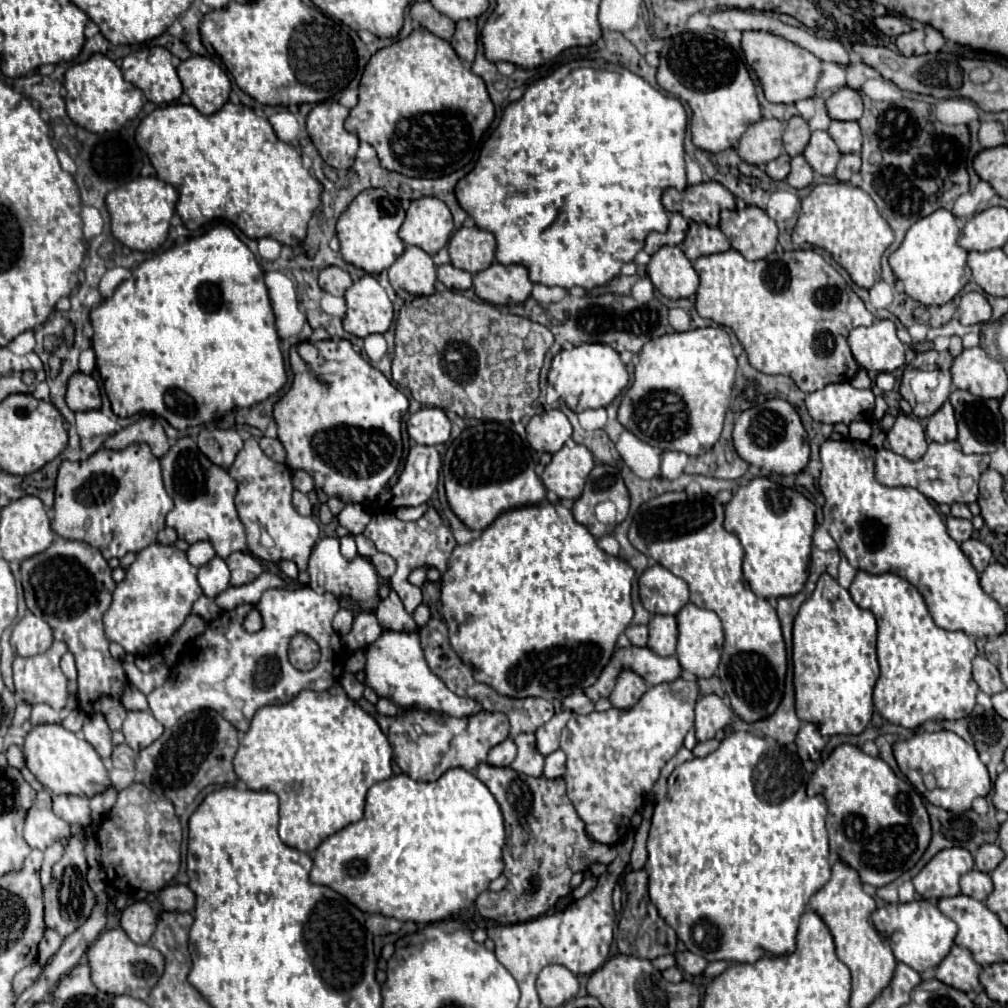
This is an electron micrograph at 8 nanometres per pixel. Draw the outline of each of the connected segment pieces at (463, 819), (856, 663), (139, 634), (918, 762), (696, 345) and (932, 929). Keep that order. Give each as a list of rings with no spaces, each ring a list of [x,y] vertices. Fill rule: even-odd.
[[[450,769],[434,783],[418,783],[402,773],[374,783],[366,795],[364,817],[320,843],[310,881],[334,889],[364,913],[428,925],[474,905],[474,899],[504,869],[502,845],[504,819],[500,807],[476,775],[464,769]]]
[[[828,573],[820,575],[814,593],[802,603],[794,619],[794,697],[796,713],[802,721],[814,723],[824,737],[830,735],[860,735],[872,719],[872,691],[878,681],[876,661],[876,619],[870,611],[860,609],[846,589],[842,589]]]
[[[154,543],[142,549],[126,571],[126,579],[118,583],[114,601],[104,613],[106,637],[136,657],[156,655],[162,641],[168,641],[176,633],[176,629],[192,613],[194,601],[202,595],[196,573],[198,569],[188,563],[186,553],[174,545]]]
[[[920,731],[912,739],[906,741],[896,741],[894,743],[894,757],[904,773],[904,777],[936,807],[954,811],[954,813],[964,813],[970,809],[972,801],[976,797],[988,795],[992,783],[986,765],[980,761],[974,745],[968,745],[962,737],[954,735],[952,731]],[[932,773],[936,777],[936,789],[928,791],[922,783],[924,775]]]
[[[720,327],[690,329],[652,339],[638,353],[634,383],[622,397],[618,421],[644,443],[700,455],[718,441],[736,375],[730,337]]]
[[[926,899],[912,903],[888,903],[884,907],[878,907],[872,913],[872,921],[880,931],[880,935],[884,935],[886,941],[890,943],[896,961],[912,967],[918,973],[936,969],[938,963],[942,963],[950,947],[954,945],[954,937],[958,931],[956,923]]]

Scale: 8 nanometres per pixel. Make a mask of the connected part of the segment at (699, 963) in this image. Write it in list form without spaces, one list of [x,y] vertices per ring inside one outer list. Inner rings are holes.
[[[690,951],[678,953],[676,957],[678,957],[680,967],[682,967],[686,973],[690,973],[690,975],[702,975],[702,973],[704,973],[704,969],[708,967],[708,961],[706,961],[704,957],[694,955],[694,953],[690,953]]]

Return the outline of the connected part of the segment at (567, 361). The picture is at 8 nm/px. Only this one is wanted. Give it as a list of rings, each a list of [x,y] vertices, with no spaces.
[[[584,343],[570,351],[562,349],[554,355],[548,371],[548,383],[574,413],[582,413],[584,409],[608,407],[628,385],[628,373],[620,361],[620,355],[612,347],[606,347],[604,343]]]

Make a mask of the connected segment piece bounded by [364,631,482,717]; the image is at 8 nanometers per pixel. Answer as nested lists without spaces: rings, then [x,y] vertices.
[[[384,631],[382,637],[366,647],[366,681],[364,685],[374,689],[378,697],[394,701],[400,709],[418,711],[442,711],[452,717],[470,717],[482,711],[482,705],[474,699],[454,695],[426,665],[424,651],[418,643],[418,633],[398,635],[396,631]]]

